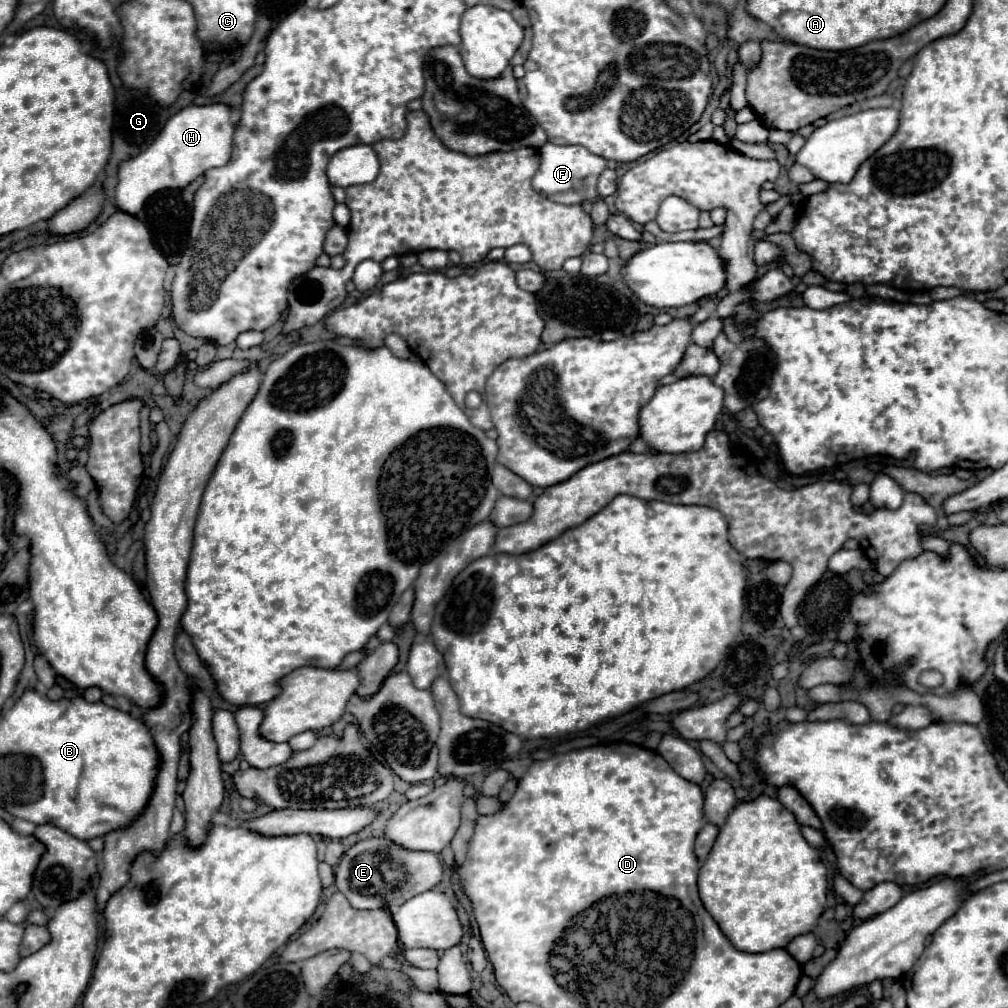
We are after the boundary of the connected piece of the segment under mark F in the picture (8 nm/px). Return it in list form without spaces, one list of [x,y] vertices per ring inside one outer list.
[[[547,142],[541,148],[541,166],[533,178],[533,188],[539,194],[549,196],[551,200],[561,204],[581,204],[583,200],[595,202],[599,200],[599,194],[595,190],[597,178],[605,168],[607,168],[607,160],[589,152],[583,146],[557,146]]]

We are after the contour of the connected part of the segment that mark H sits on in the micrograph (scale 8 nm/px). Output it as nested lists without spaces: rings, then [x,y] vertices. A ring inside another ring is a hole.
[[[227,104],[187,106],[173,114],[147,150],[119,164],[115,186],[115,200],[119,210],[137,216],[145,200],[155,192],[185,188],[205,170],[225,166],[231,158],[233,132],[235,124],[231,124],[231,108]]]

